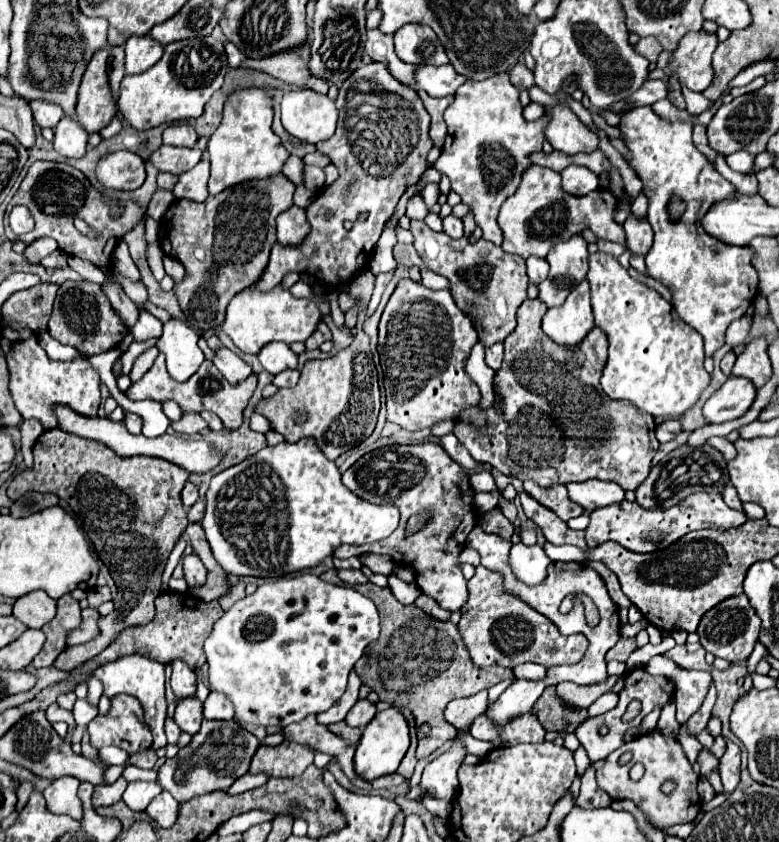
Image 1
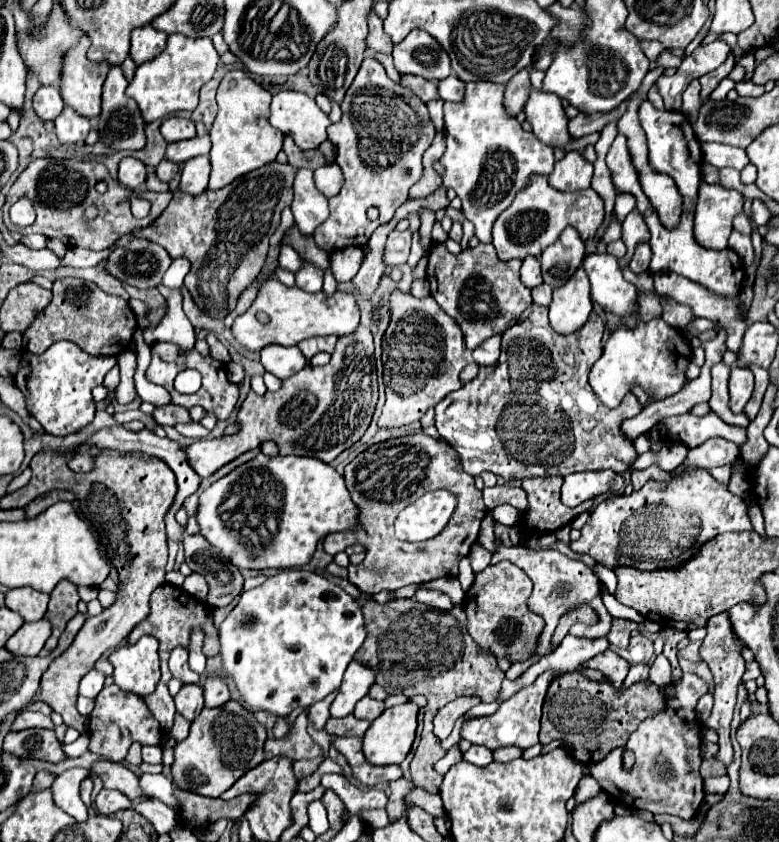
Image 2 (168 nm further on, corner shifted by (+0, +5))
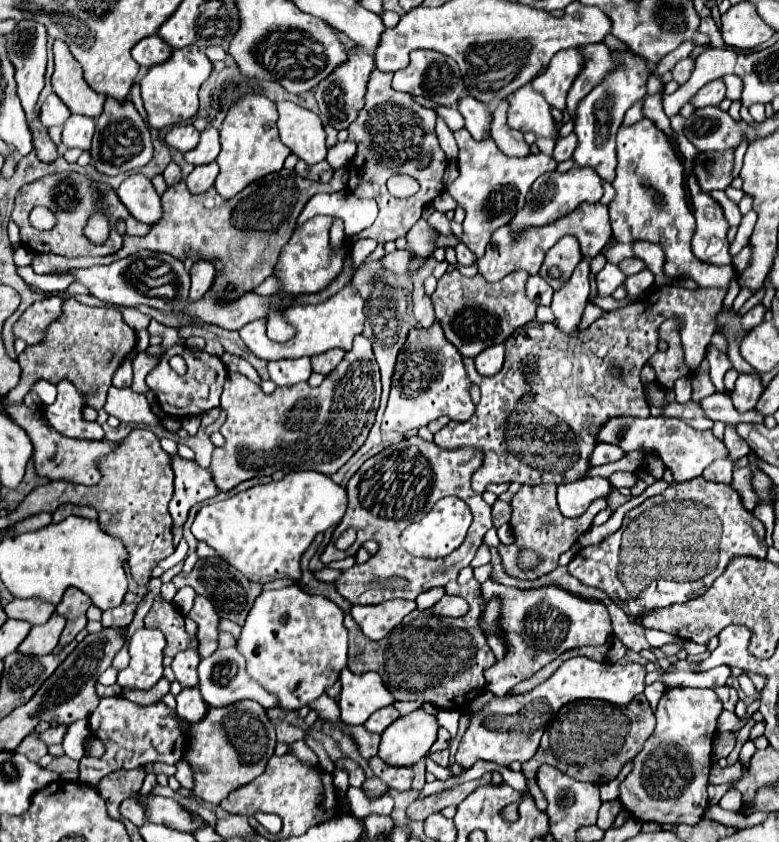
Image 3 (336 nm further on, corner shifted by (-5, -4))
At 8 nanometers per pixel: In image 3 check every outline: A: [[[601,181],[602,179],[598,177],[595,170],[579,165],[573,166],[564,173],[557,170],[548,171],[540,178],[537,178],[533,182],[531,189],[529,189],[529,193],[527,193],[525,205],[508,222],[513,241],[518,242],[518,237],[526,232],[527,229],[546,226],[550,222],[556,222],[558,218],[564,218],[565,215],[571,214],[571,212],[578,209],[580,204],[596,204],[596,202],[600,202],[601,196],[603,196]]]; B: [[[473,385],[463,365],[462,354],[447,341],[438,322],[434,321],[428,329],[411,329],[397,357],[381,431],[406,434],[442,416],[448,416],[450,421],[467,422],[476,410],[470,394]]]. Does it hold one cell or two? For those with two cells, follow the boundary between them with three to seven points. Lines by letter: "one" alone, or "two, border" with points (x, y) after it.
A: one
B: one

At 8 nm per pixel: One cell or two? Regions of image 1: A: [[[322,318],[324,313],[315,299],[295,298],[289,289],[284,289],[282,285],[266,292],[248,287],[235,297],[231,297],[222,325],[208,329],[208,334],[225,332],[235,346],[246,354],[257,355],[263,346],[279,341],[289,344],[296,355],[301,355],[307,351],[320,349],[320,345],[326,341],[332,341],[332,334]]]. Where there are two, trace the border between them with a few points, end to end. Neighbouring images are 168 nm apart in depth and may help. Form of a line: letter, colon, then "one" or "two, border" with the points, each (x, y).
A: two, border (321, 320), (309, 337), (300, 342), (293, 342), (290, 345)

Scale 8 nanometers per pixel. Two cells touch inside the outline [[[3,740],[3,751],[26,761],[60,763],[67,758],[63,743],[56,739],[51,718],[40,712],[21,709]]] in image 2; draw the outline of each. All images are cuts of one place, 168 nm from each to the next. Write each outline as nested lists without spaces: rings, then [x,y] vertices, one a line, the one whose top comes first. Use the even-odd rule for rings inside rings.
[[[27,708],[21,709],[13,720],[11,730],[23,731],[30,728],[54,729],[55,725],[51,718],[40,712],[30,711]]]
[[[30,728],[23,731],[10,730],[3,740],[3,751],[26,761],[60,763],[67,758],[63,743],[56,739],[53,729]]]

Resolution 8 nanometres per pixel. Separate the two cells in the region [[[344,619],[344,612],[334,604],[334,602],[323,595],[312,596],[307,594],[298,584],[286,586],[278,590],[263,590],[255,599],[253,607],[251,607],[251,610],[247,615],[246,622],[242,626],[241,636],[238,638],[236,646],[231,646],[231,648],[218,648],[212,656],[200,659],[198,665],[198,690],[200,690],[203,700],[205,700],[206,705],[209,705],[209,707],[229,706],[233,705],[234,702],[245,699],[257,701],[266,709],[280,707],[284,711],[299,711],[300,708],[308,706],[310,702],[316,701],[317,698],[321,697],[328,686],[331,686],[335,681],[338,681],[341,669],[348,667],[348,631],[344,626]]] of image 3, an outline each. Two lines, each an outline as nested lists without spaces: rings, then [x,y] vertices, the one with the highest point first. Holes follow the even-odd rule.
[[[298,584],[263,590],[247,615],[236,647],[245,655],[249,677],[274,694],[282,710],[299,711],[321,697],[328,686],[338,681],[341,669],[348,667],[348,631],[344,619],[344,612],[334,602],[323,595],[307,594]]]
[[[236,646],[218,648],[212,656],[200,659],[198,665],[198,690],[209,707],[224,707],[234,702],[251,699],[259,702],[263,708],[277,708],[278,698],[271,694],[261,684],[249,677],[246,669],[245,655]]]

